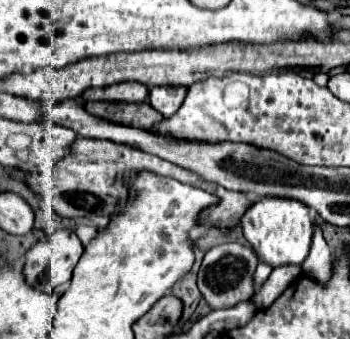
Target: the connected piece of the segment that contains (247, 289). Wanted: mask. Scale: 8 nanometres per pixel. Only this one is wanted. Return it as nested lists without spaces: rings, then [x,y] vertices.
[[[225,243],[225,245],[209,249],[205,253],[199,273],[197,273],[197,285],[199,285],[199,291],[203,293],[205,301],[211,305],[211,309],[225,309],[225,307],[233,307],[233,305],[241,303],[241,301],[247,301],[255,291],[253,273],[255,273],[257,263],[259,261],[255,257],[253,249],[239,245],[239,243]]]

